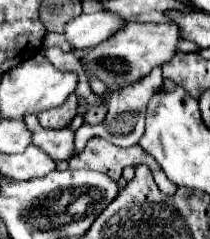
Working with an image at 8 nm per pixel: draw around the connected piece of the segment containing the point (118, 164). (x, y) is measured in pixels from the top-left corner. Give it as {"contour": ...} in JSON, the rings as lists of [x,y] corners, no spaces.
{"contour":[[[92,137],[86,145],[86,149],[72,157],[68,161],[70,169],[92,169],[92,171],[100,171],[106,173],[112,181],[120,179],[120,171],[128,165],[136,167],[136,165],[148,165],[150,171],[156,177],[156,183],[162,191],[174,191],[172,183],[164,177],[164,171],[160,169],[160,165],[156,165],[156,159],[148,153],[144,153],[138,145],[122,149],[112,145],[110,141],[104,141],[102,137]]]}

